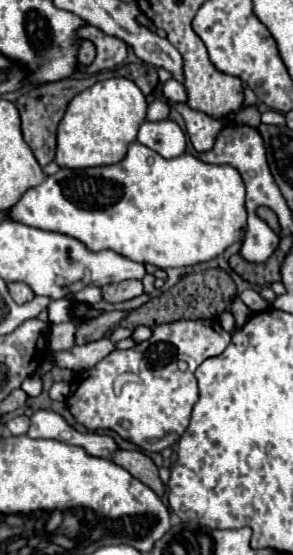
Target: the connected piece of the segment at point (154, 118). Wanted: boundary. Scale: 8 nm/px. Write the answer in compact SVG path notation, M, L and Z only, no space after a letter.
M154 100L150 106L148 106L148 120L150 122L158 122L158 120L166 120L170 114L170 104L164 102L164 100Z

